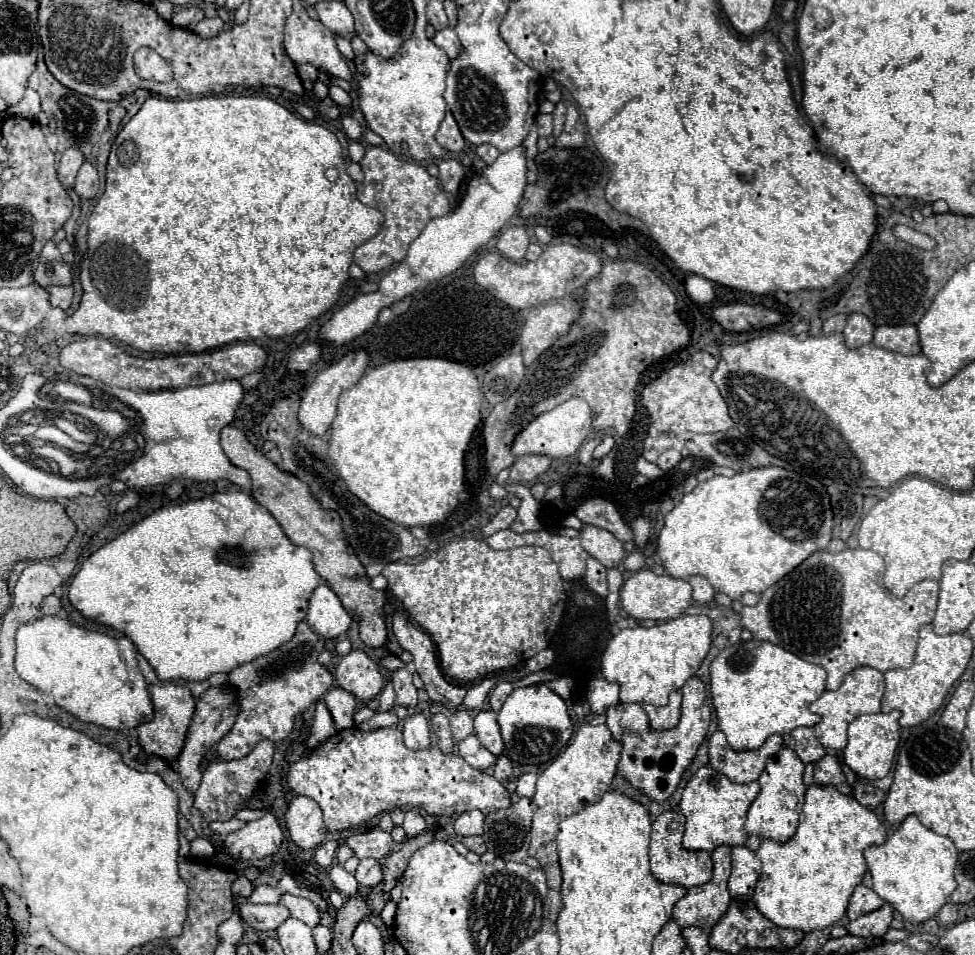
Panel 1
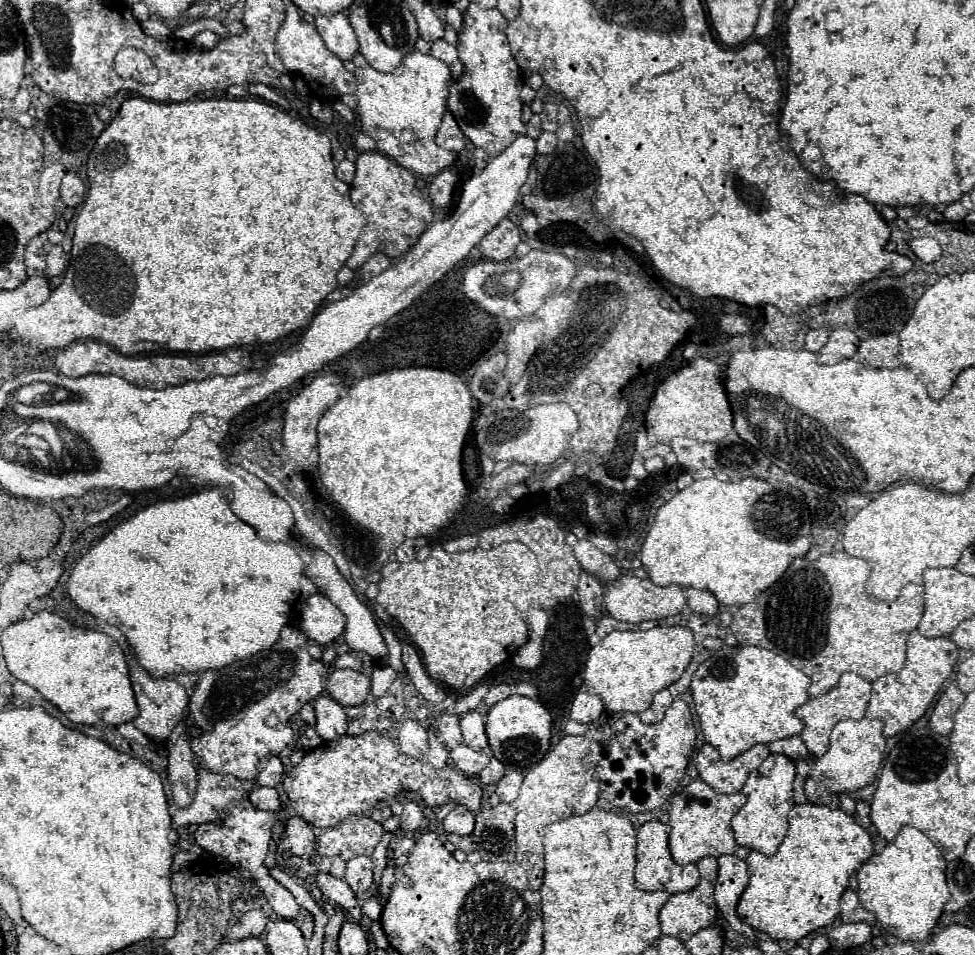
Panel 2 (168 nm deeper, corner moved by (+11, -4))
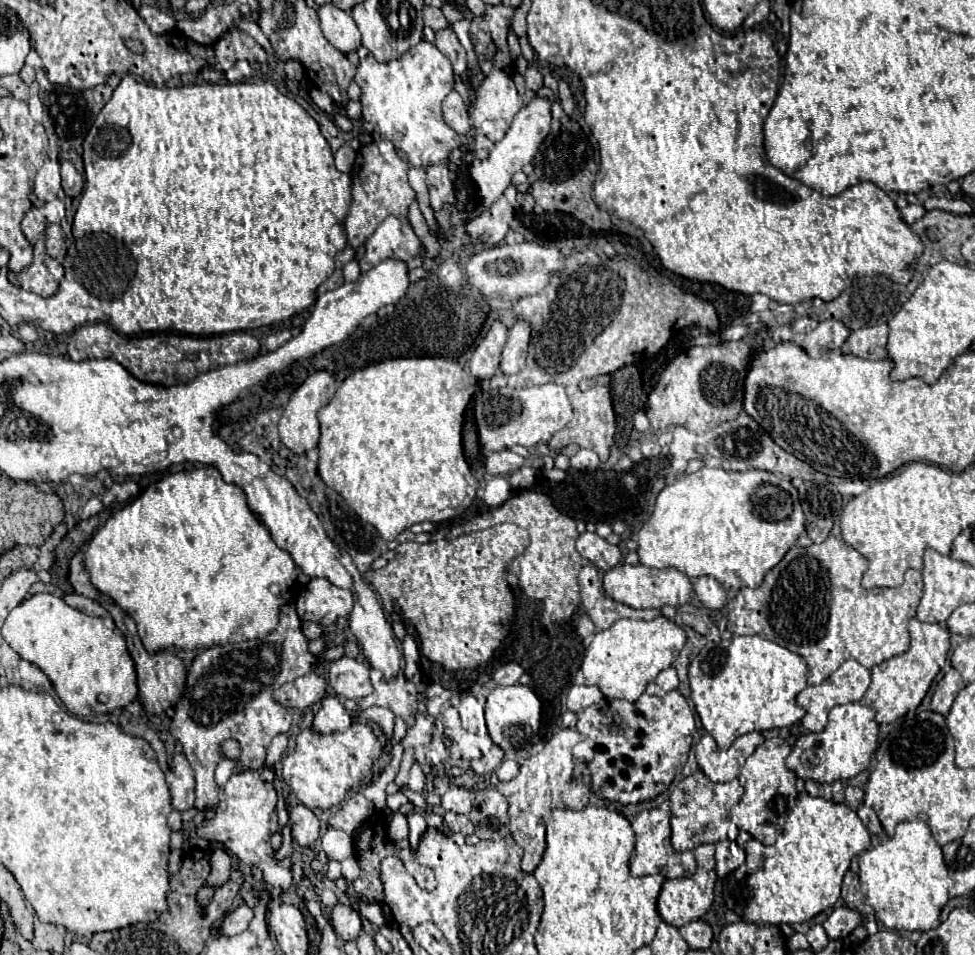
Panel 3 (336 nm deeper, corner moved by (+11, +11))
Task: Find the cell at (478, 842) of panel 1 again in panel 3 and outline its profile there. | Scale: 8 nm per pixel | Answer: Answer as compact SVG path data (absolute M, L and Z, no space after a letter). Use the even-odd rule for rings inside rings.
M447 811L443 819L445 819L447 829L453 831L453 833L461 833L461 835L469 835L469 833L473 833L473 823L469 821L467 815L457 815L457 813Z

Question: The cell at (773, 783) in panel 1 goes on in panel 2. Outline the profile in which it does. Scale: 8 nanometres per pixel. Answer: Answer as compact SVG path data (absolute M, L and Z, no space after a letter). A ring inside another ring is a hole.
M769 754L761 766L747 776L747 782L743 786L743 792L747 794L747 802L737 810L737 814L731 820L731 826L735 830L735 840L741 846L749 846L753 850L763 852L765 856L771 856L781 846L783 838L789 832L787 824L787 812L793 808L793 780L795 780L795 764L785 754Z

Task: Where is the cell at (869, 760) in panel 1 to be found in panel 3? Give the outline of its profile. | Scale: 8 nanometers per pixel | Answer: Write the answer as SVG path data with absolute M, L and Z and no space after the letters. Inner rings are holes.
M861 703L837 705L829 711L829 721L823 731L801 735L787 757L787 769L801 779L813 779L817 783L849 781L861 771L869 769L871 755L877 749L879 725L875 723L875 709Z

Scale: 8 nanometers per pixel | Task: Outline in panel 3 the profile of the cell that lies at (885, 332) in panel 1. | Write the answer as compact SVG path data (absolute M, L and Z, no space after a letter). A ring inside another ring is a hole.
M885 323L857 329L847 337L847 341L841 347L841 353L871 359L871 361L885 359L887 357L887 351L885 351L887 335L889 335L889 327Z

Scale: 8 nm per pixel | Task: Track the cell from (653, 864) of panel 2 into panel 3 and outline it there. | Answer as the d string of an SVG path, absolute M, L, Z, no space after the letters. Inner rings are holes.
M649 809L635 815L631 821L631 827L635 831L635 851L629 861L629 869L633 877L661 873L665 877L691 877L695 873L695 857L693 851L675 851L671 847L671 827L669 827L669 813L663 809Z

